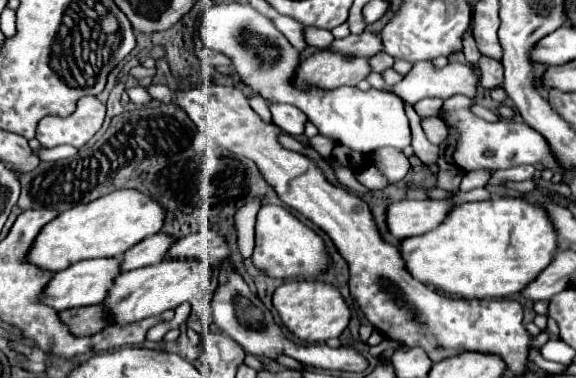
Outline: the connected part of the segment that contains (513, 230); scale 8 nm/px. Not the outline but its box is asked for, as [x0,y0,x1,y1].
[401,198,557,298]

